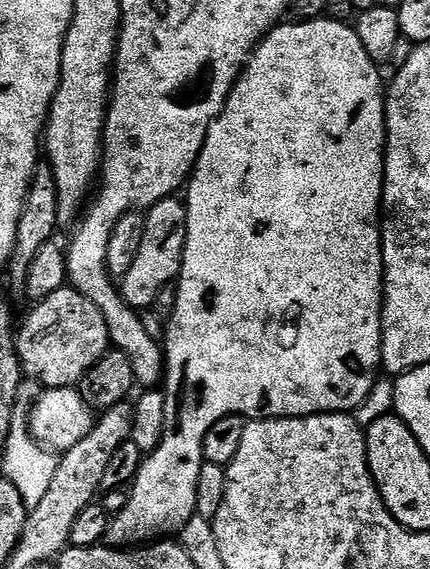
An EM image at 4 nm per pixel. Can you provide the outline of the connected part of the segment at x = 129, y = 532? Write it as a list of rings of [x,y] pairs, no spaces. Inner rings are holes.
[[[320,18],[317,20],[305,20],[294,22],[295,24],[280,23],[271,29],[259,42],[258,48],[251,53],[250,60],[247,61],[239,79],[232,88],[227,104],[221,110],[221,114],[209,126],[205,146],[199,155],[199,161],[195,164],[194,170],[185,185],[187,192],[187,212],[185,211],[185,239],[183,242],[183,266],[179,270],[177,277],[177,302],[173,314],[166,321],[167,340],[165,339],[165,383],[161,391],[165,398],[165,428],[163,437],[157,446],[144,459],[143,465],[135,475],[133,483],[129,488],[127,505],[125,510],[114,513],[113,519],[108,523],[106,543],[111,546],[143,546],[148,542],[158,541],[160,538],[171,538],[179,534],[191,516],[195,515],[197,506],[197,478],[201,475],[201,466],[205,462],[203,459],[203,443],[205,434],[209,434],[209,426],[226,416],[242,416],[244,418],[278,418],[280,416],[317,416],[320,412],[345,412],[354,413],[361,402],[365,402],[365,394],[373,390],[373,382],[377,379],[383,358],[383,233],[381,231],[381,205],[383,203],[383,161],[387,150],[387,102],[385,99],[385,80],[379,77],[380,65],[365,54],[365,46],[361,46],[361,38],[355,32],[350,23],[333,20],[330,18]]]

